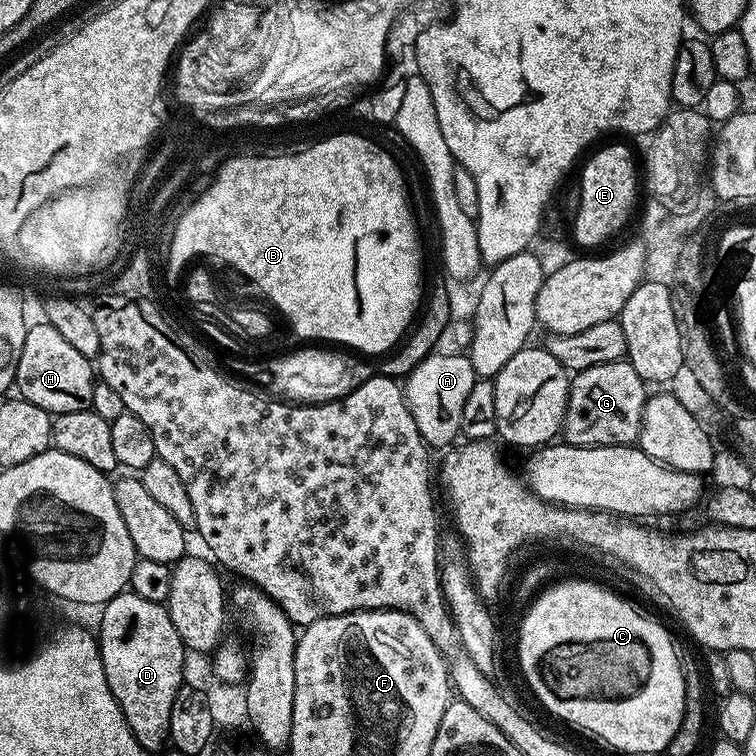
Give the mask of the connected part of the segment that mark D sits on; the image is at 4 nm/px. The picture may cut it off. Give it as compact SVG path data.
M131 590L119 592L103 605L98 643L106 682L138 742L149 754L163 753L169 743L170 706L185 683L186 649L164 604L138 598Z

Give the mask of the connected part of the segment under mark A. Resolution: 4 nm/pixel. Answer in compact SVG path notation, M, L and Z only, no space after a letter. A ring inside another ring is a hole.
M437 351L427 356L403 381L404 401L418 426L429 449L447 449L457 443L462 426L462 409L474 382L478 379L474 366L467 354L453 354L451 351ZM456 355L456 356L451 356ZM448 444L448 445L447 445Z

